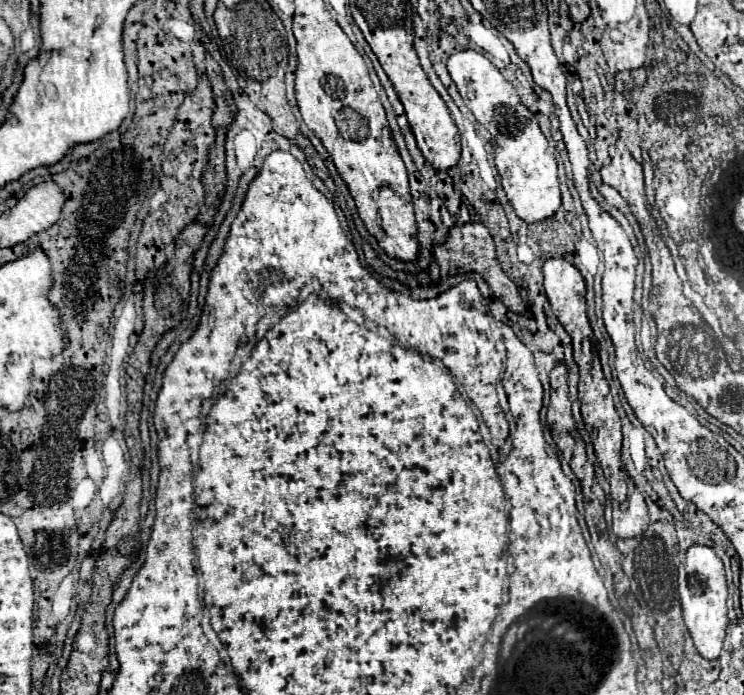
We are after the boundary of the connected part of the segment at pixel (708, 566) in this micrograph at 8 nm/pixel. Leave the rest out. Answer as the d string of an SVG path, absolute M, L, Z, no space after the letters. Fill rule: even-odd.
M692 545L686 551L684 559L684 585L678 585L680 601L682 601L682 613L684 613L684 623L692 635L692 641L698 649L698 653L704 659L718 659L722 651L722 641L726 635L728 627L728 617L726 617L726 597L728 597L728 587L726 587L726 575L724 575L724 565L720 557L706 545Z

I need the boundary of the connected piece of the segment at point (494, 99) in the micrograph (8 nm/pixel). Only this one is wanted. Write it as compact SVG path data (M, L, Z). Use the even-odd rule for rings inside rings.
M460 51L448 59L448 71L456 83L466 107L474 113L476 121L484 125L496 147L496 169L500 175L502 189L510 199L516 215L526 223L536 223L552 217L560 209L560 187L556 159L548 149L548 139L538 127L536 117L522 105L516 89L502 73L478 51Z

